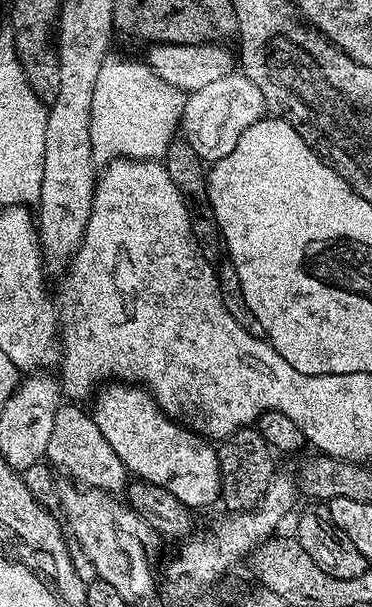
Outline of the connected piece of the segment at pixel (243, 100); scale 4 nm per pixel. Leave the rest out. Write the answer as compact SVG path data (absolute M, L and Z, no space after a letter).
M232 71L188 96L183 108L181 133L204 163L214 163L225 159L225 155L237 147L237 139L241 139L241 135L245 135L245 131L263 116L265 106L261 91L257 91L242 71Z

